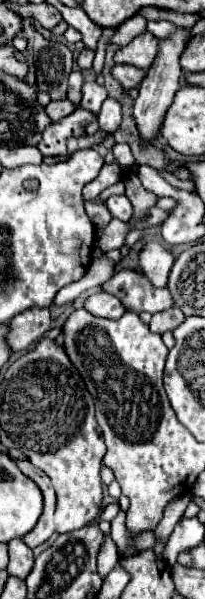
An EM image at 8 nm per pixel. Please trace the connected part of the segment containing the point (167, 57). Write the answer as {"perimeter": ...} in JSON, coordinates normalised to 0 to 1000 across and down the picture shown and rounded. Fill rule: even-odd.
{"perimeter":[[[873,48],[824,65],[785,65],[776,68],[776,88],[766,88],[766,95],[746,102],[746,112],[717,119],[717,125],[707,125],[707,132],[698,132],[688,145],[678,145],[678,162],[659,165],[659,202],[668,202],[678,222],[688,222],[707,239],[727,232],[746,232],[756,225],[776,225],[785,199],[795,199],[805,185],[824,182],[824,175],[844,169],[844,159],[873,149],[873,129],[883,129],[873,92],[883,92],[912,65],[922,65],[922,55],[902,48]]]}

